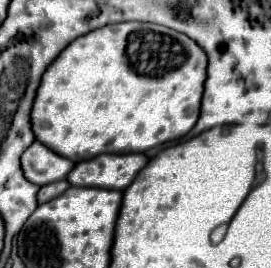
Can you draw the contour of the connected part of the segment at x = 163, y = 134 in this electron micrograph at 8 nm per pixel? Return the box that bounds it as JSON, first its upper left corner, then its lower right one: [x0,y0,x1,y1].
[31,22,207,162]

